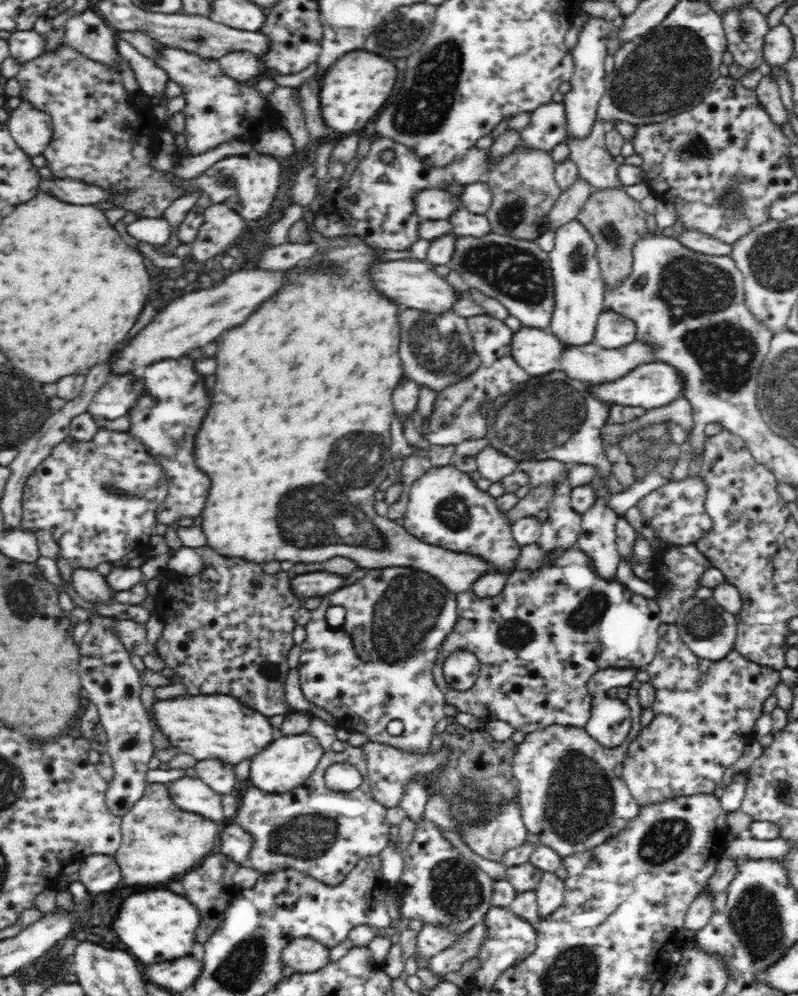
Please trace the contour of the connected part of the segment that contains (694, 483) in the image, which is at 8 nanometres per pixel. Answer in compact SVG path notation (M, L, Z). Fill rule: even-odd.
M688 476L681 481L671 479L654 492L642 496L636 506L643 524L652 528L662 542L677 546L695 544L713 524L705 509L706 493L707 488L701 476Z

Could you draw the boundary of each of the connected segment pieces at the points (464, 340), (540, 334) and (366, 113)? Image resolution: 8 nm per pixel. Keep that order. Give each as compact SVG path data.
M400 308L400 358L404 362L405 376L419 386L428 386L434 392L440 392L448 384L464 375L470 376L477 368L476 352L473 349L472 335L468 332L466 319L456 315L452 309L439 313L427 312L426 309Z
M522 325L512 336L512 356L532 377L560 371L563 348L552 333L541 328Z
M354 49L341 56L335 64L329 66L321 79L320 104L322 106L320 108L322 108L322 118L324 118L326 126L336 132L354 132L354 130L364 128L368 124L368 120L372 120L384 108L384 102L388 100L388 96L396 84L396 76L398 76L398 72L396 72L394 64L372 52Z

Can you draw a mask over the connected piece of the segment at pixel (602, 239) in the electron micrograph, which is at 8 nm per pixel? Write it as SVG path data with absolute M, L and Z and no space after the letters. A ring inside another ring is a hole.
M622 185L619 187L601 187L593 190L577 219L591 232L596 241L596 258L600 261L600 272L603 282L614 285L631 271L632 246L636 244L646 228L647 213L640 207L640 202L634 201Z

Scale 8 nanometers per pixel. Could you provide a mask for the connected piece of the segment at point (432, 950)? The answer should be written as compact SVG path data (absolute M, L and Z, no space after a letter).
M424 924L417 932L417 945L415 954L428 961L430 956L450 948L464 934L455 934L439 924Z

